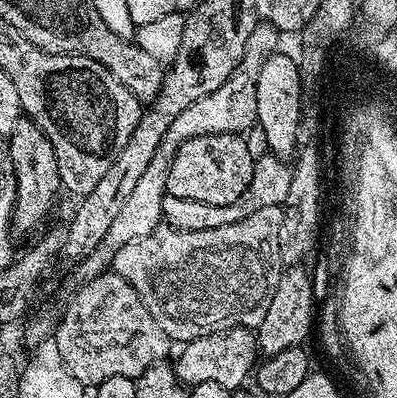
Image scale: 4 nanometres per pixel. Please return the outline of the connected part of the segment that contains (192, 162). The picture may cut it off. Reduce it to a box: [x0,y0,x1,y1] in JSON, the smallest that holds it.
[166,134,256,206]

